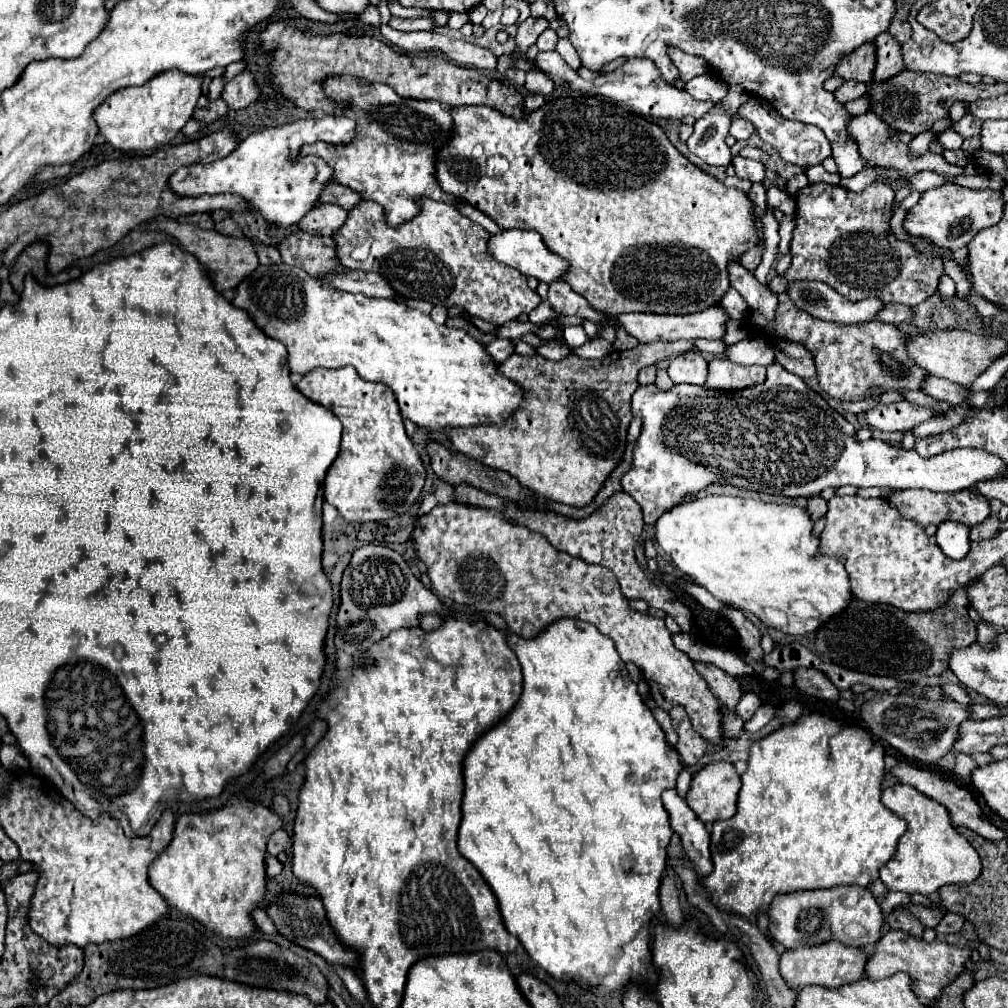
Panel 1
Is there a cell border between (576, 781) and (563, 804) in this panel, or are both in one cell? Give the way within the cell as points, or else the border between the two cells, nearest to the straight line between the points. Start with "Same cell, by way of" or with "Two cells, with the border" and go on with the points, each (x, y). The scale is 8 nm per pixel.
Same cell, by way of (577, 796)

